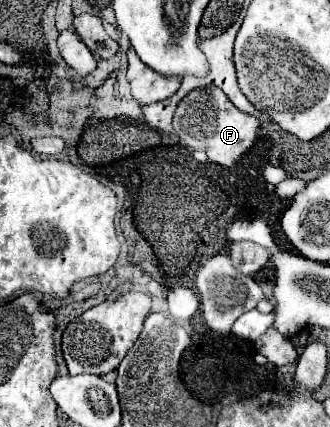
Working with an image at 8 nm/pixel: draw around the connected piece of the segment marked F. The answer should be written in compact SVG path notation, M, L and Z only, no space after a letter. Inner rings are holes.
M208 84L204 88L188 92L188 96L180 100L174 112L172 126L188 148L204 150L212 162L222 164L226 168L234 168L236 160L254 144L260 122L256 116L240 112L218 86Z

